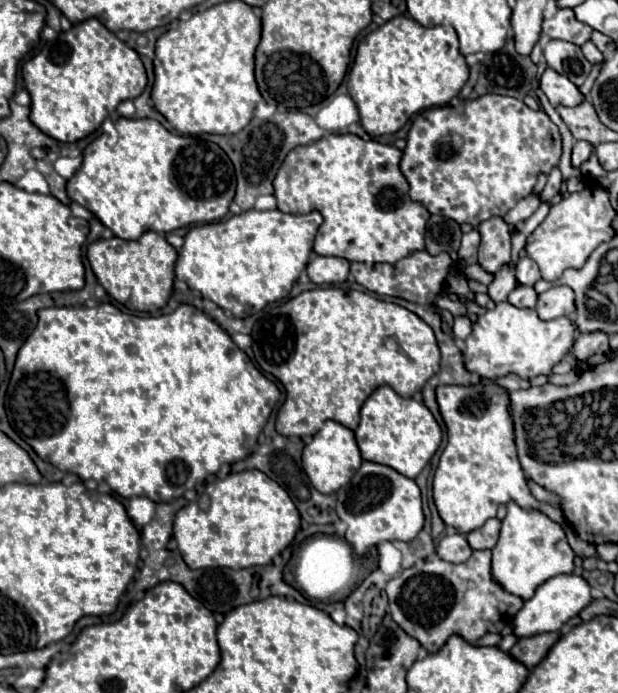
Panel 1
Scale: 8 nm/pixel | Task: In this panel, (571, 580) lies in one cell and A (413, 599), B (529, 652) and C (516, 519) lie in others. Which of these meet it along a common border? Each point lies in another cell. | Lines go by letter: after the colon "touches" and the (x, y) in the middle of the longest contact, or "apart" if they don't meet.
A: touches (517, 611)
B: touches (540, 633)
C: touches (546, 581)

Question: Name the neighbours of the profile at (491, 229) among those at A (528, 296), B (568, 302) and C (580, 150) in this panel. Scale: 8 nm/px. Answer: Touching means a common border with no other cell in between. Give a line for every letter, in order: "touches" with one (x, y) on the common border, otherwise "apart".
A: apart
B: apart
C: apart

